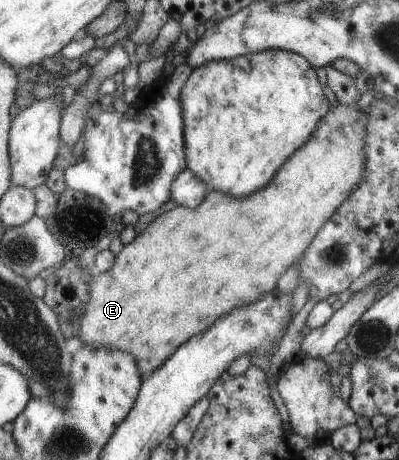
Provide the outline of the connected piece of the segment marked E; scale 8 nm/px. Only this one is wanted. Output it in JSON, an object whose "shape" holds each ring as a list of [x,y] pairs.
{"shape":[[[333,101],[330,112],[318,122],[303,148],[293,152],[283,162],[283,168],[279,168],[279,172],[271,176],[263,188],[257,188],[257,192],[231,198],[211,190],[198,206],[175,206],[173,210],[159,214],[129,244],[122,246],[109,270],[99,272],[99,276],[93,273],[95,278],[89,284],[85,316],[81,316],[83,320],[75,336],[83,345],[131,353],[139,366],[139,376],[147,378],[162,367],[191,336],[206,332],[219,316],[224,316],[231,308],[256,302],[301,257],[301,252],[310,246],[323,224],[350,196],[351,188],[362,180],[366,127],[367,114],[361,112],[356,103],[341,106]]]}

